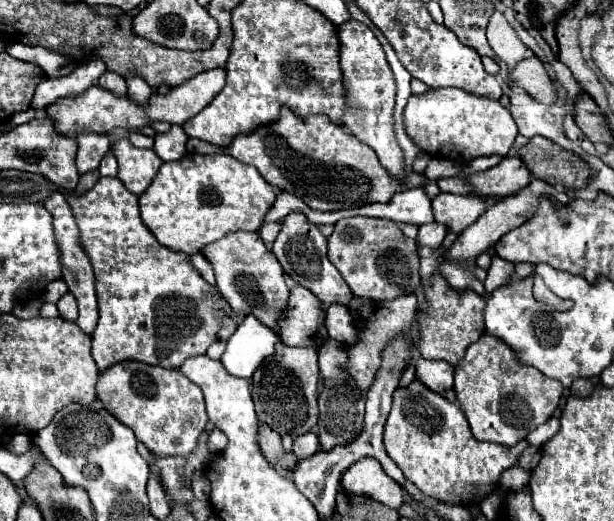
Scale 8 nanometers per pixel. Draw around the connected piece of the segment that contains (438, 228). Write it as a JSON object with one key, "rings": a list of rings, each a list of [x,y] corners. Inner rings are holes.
{"rings":[[[431,221],[431,223],[419,227],[417,243],[425,245],[425,247],[431,247],[431,249],[439,249],[443,239],[445,239],[445,235],[447,235],[447,227],[437,223],[437,221]]]}

